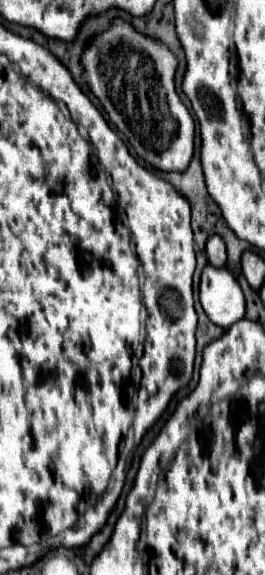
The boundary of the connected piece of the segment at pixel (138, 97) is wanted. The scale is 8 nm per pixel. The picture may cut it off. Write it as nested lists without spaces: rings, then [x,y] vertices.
[[[113,18],[109,28],[89,40],[81,54],[91,92],[99,98],[109,120],[123,132],[135,152],[163,172],[185,172],[195,154],[195,120],[175,88],[177,56],[155,36]]]

